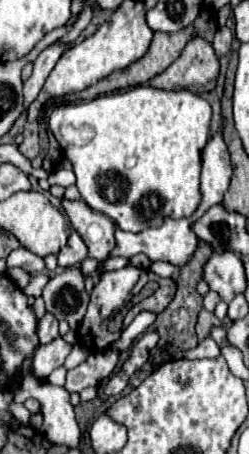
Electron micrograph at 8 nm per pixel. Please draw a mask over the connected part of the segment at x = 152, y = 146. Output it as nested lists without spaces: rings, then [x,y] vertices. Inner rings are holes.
[[[135,86],[123,92],[97,96],[89,102],[65,104],[51,112],[49,128],[55,134],[65,156],[73,164],[77,176],[77,188],[81,198],[95,210],[109,216],[117,228],[123,232],[139,234],[145,228],[159,228],[165,218],[185,218],[191,216],[199,202],[199,176],[201,176],[201,152],[209,140],[211,106],[201,96],[179,90],[157,90],[151,86]],[[147,194],[157,196],[159,212],[131,212],[137,204],[147,198]]]

